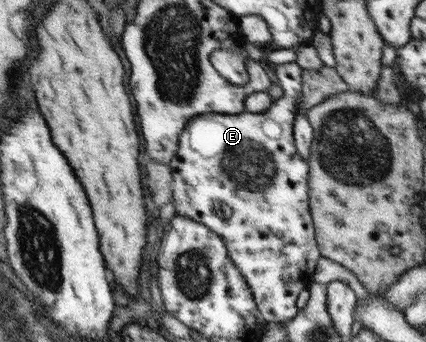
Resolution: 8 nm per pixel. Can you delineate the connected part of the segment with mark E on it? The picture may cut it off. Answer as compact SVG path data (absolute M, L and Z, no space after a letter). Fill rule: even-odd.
M296 63L275 65L277 85L283 93L264 112L204 113L204 118L192 118L179 136L175 155L167 163L174 180L174 200L171 203L175 214L203 223L222 238L228 258L235 263L251 289L259 315L268 322L287 322L295 316L296 296L310 284L308 278L320 258L318 244L314 242L315 229L310 211L310 185L307 182L310 167L296 154L292 140L292 116L296 98L301 94L302 71ZM274 108L280 112L280 118L276 120L272 118Z

